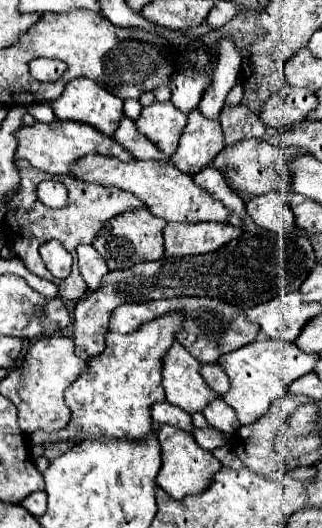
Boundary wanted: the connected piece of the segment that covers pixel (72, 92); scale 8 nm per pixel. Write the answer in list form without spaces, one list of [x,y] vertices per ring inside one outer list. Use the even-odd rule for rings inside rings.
[[[77,77],[77,79],[67,81],[67,87],[63,89],[61,97],[57,97],[51,103],[51,107],[53,107],[53,113],[57,119],[89,123],[103,135],[113,135],[123,117],[123,101],[87,77]]]

